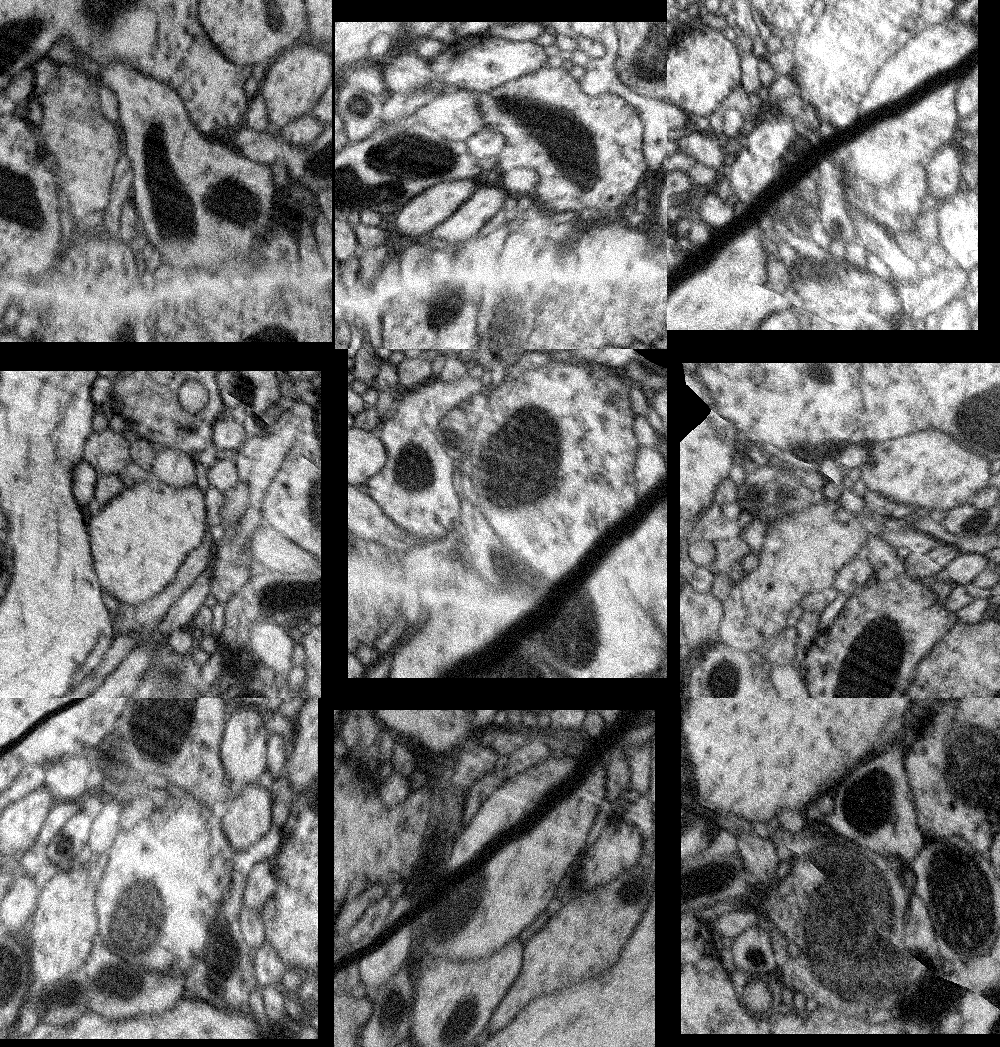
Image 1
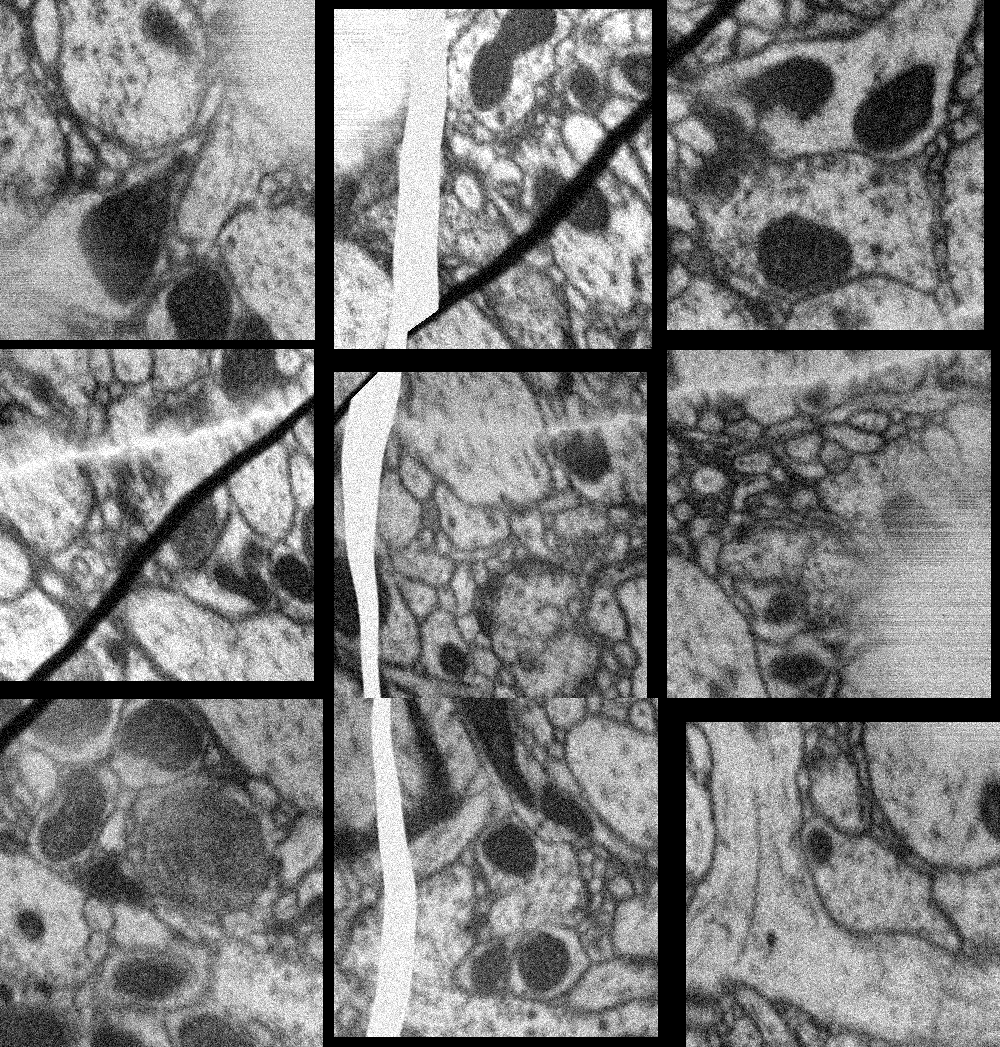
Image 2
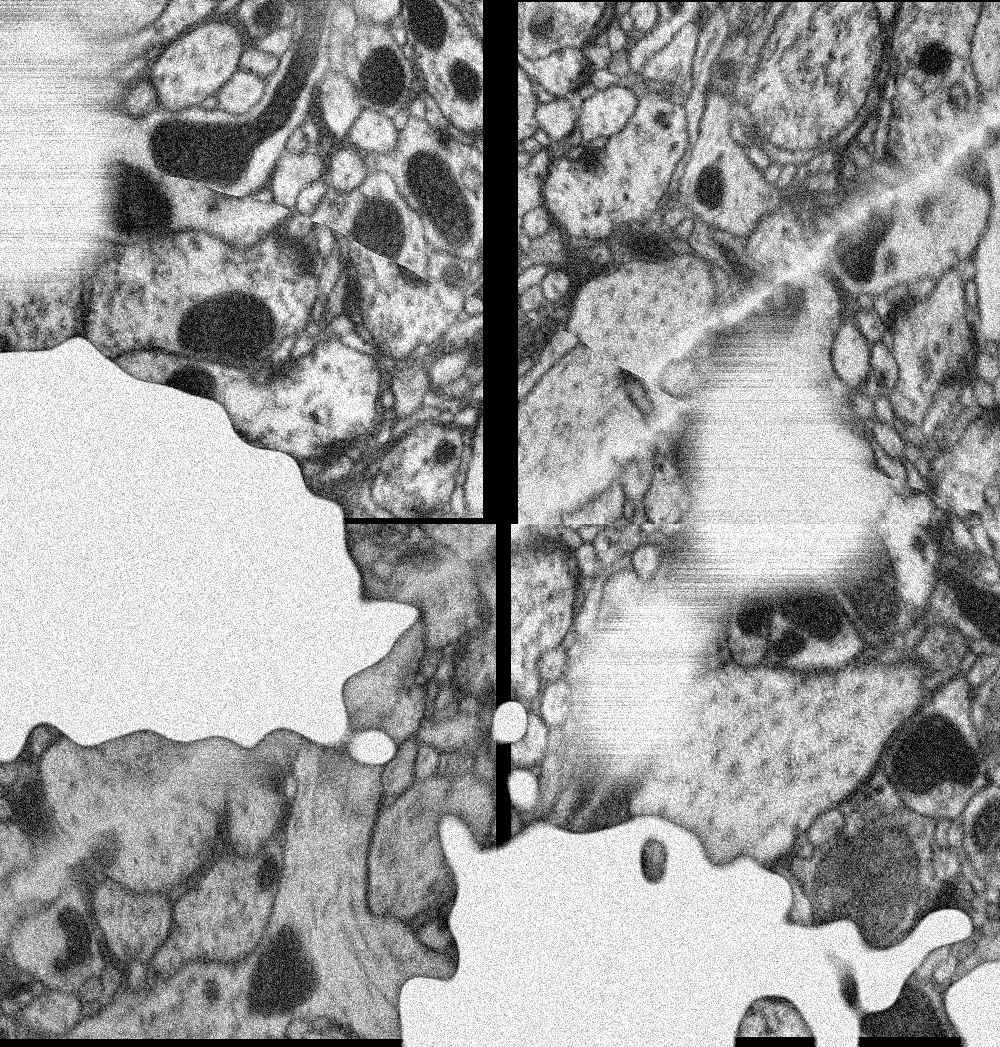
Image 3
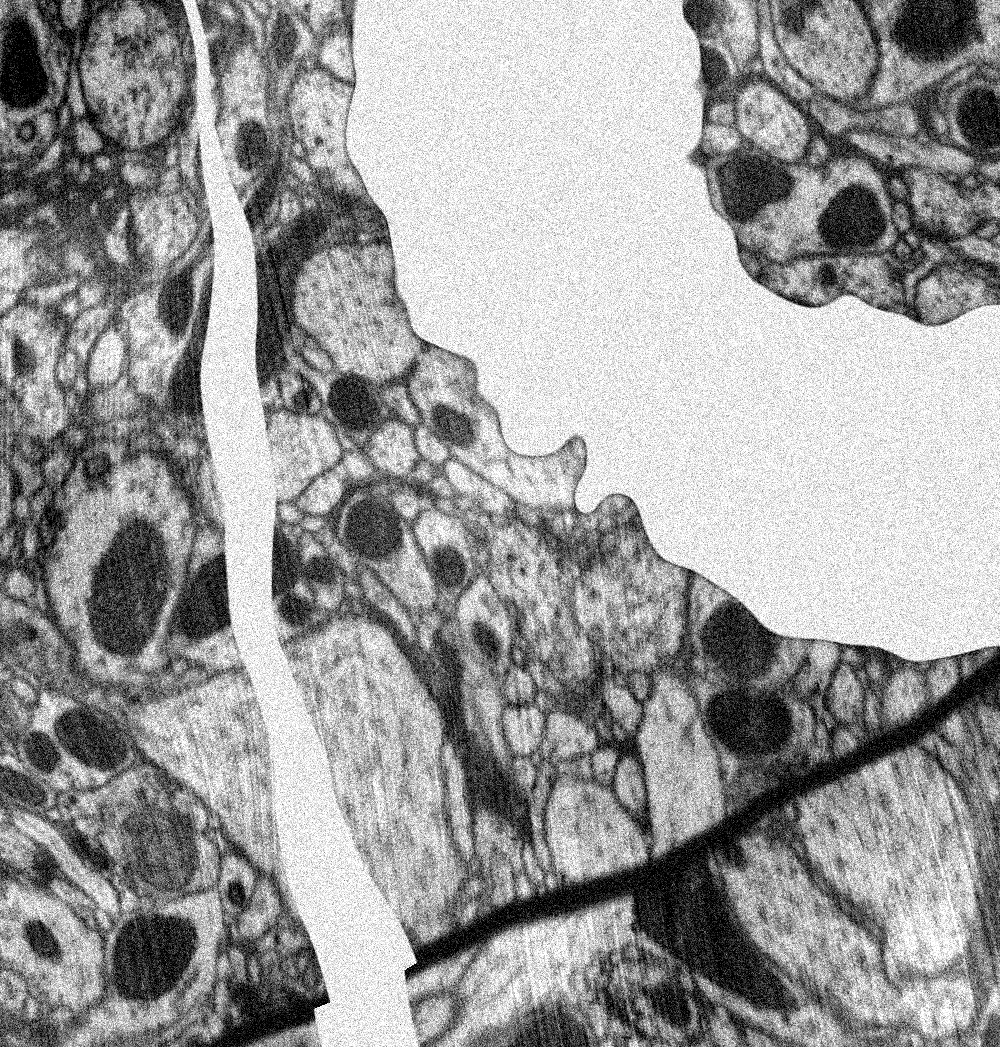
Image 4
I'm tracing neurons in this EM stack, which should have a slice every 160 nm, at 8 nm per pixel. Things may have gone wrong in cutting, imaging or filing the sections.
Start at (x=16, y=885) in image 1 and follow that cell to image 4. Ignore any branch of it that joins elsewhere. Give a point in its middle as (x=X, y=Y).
(x=323, y=494)

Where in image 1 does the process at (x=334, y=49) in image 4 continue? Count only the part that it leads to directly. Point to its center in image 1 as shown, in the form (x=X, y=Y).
(x=354, y=453)

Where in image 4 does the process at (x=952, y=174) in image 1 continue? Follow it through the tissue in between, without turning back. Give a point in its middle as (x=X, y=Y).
(x=433, y=451)

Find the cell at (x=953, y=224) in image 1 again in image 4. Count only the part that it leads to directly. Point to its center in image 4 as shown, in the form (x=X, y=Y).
(x=390, y=450)

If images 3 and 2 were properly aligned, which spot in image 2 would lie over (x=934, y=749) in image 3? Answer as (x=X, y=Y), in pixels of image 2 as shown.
(x=146, y=726)

